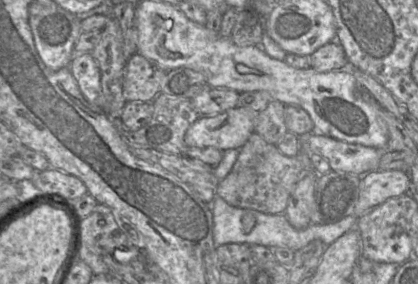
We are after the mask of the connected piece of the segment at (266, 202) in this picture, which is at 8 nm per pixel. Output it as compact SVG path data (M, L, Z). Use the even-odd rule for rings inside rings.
M253 133L239 149L230 173L216 185L215 193L237 208L265 214L283 214L292 191L303 174L303 164L298 156L283 155L276 145L267 143L260 135Z

